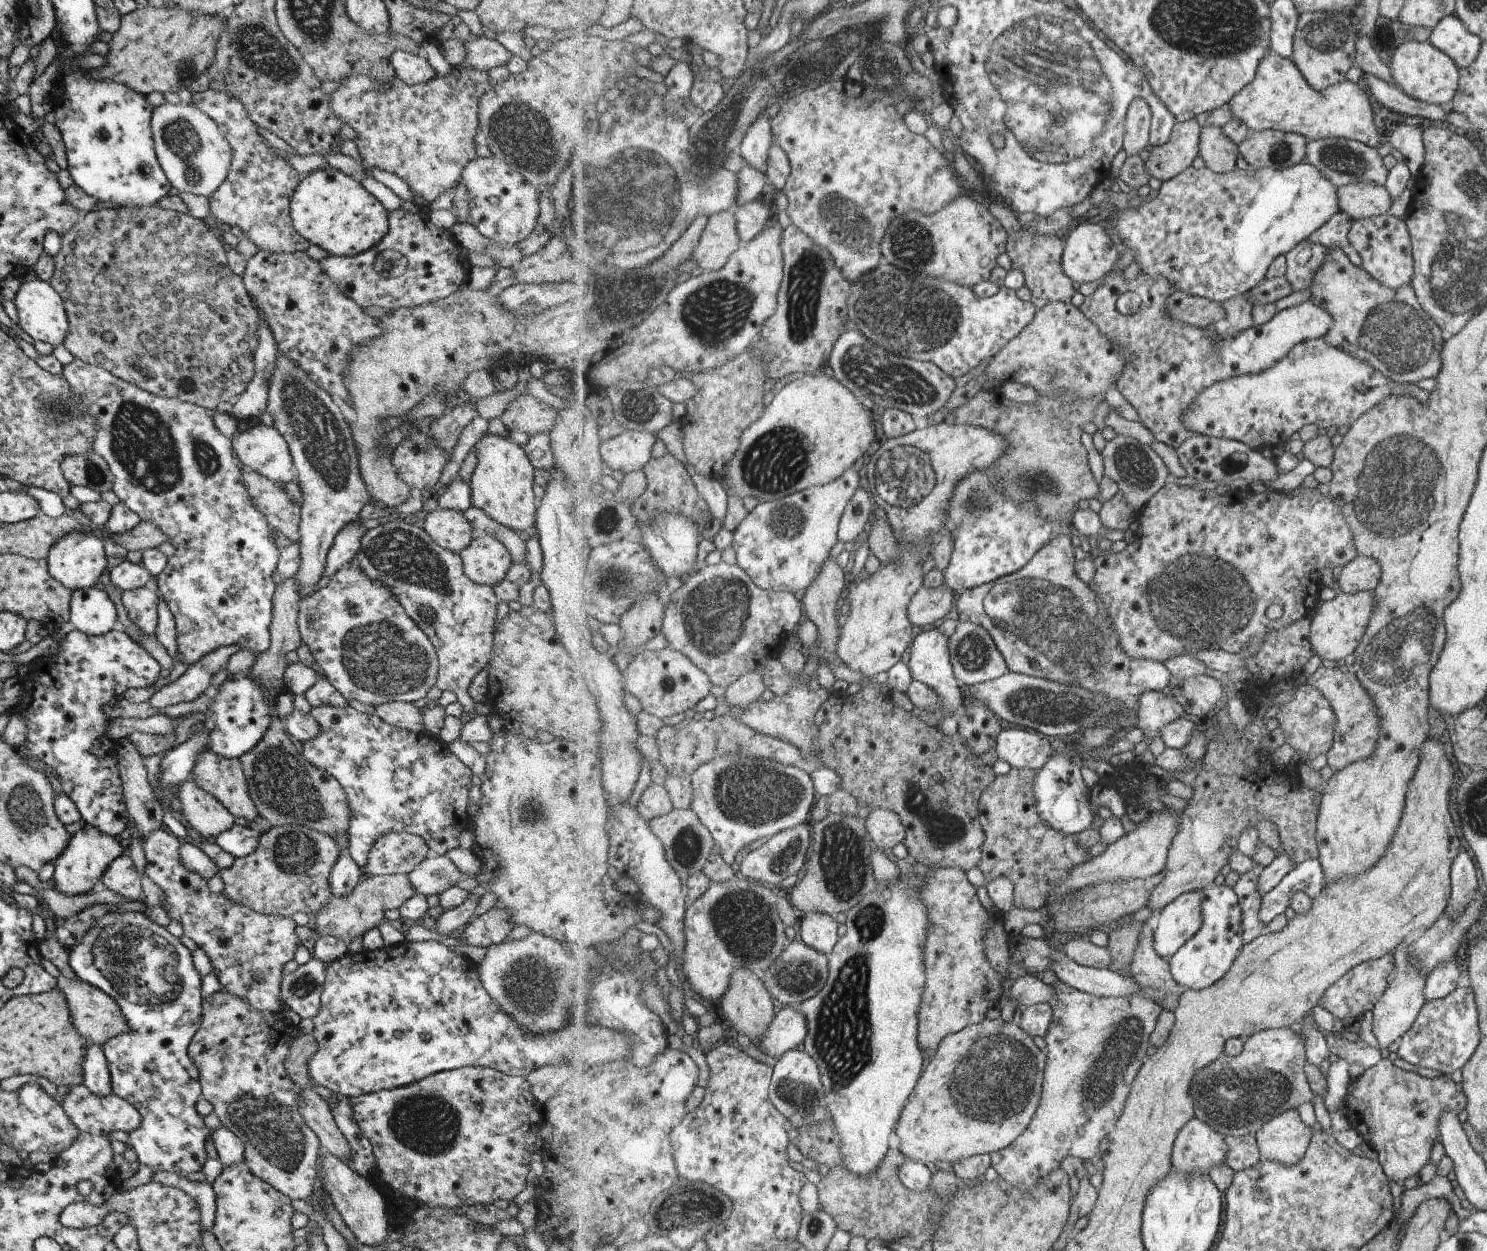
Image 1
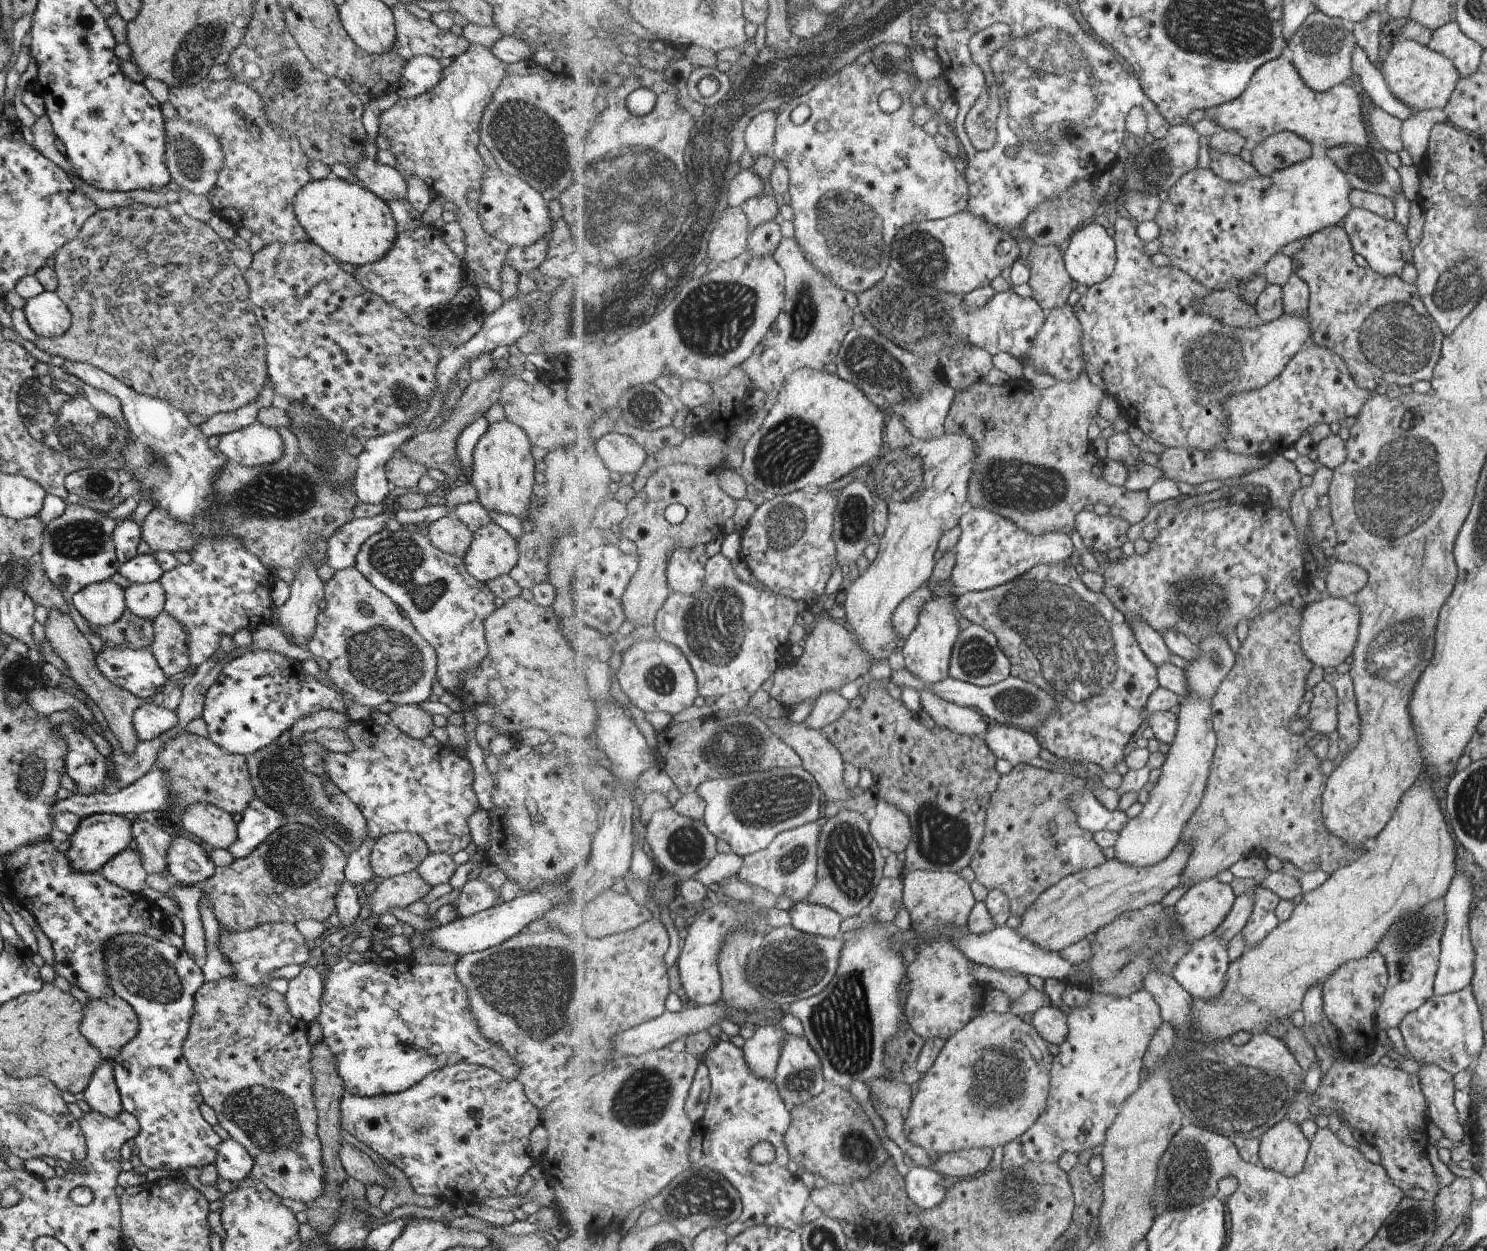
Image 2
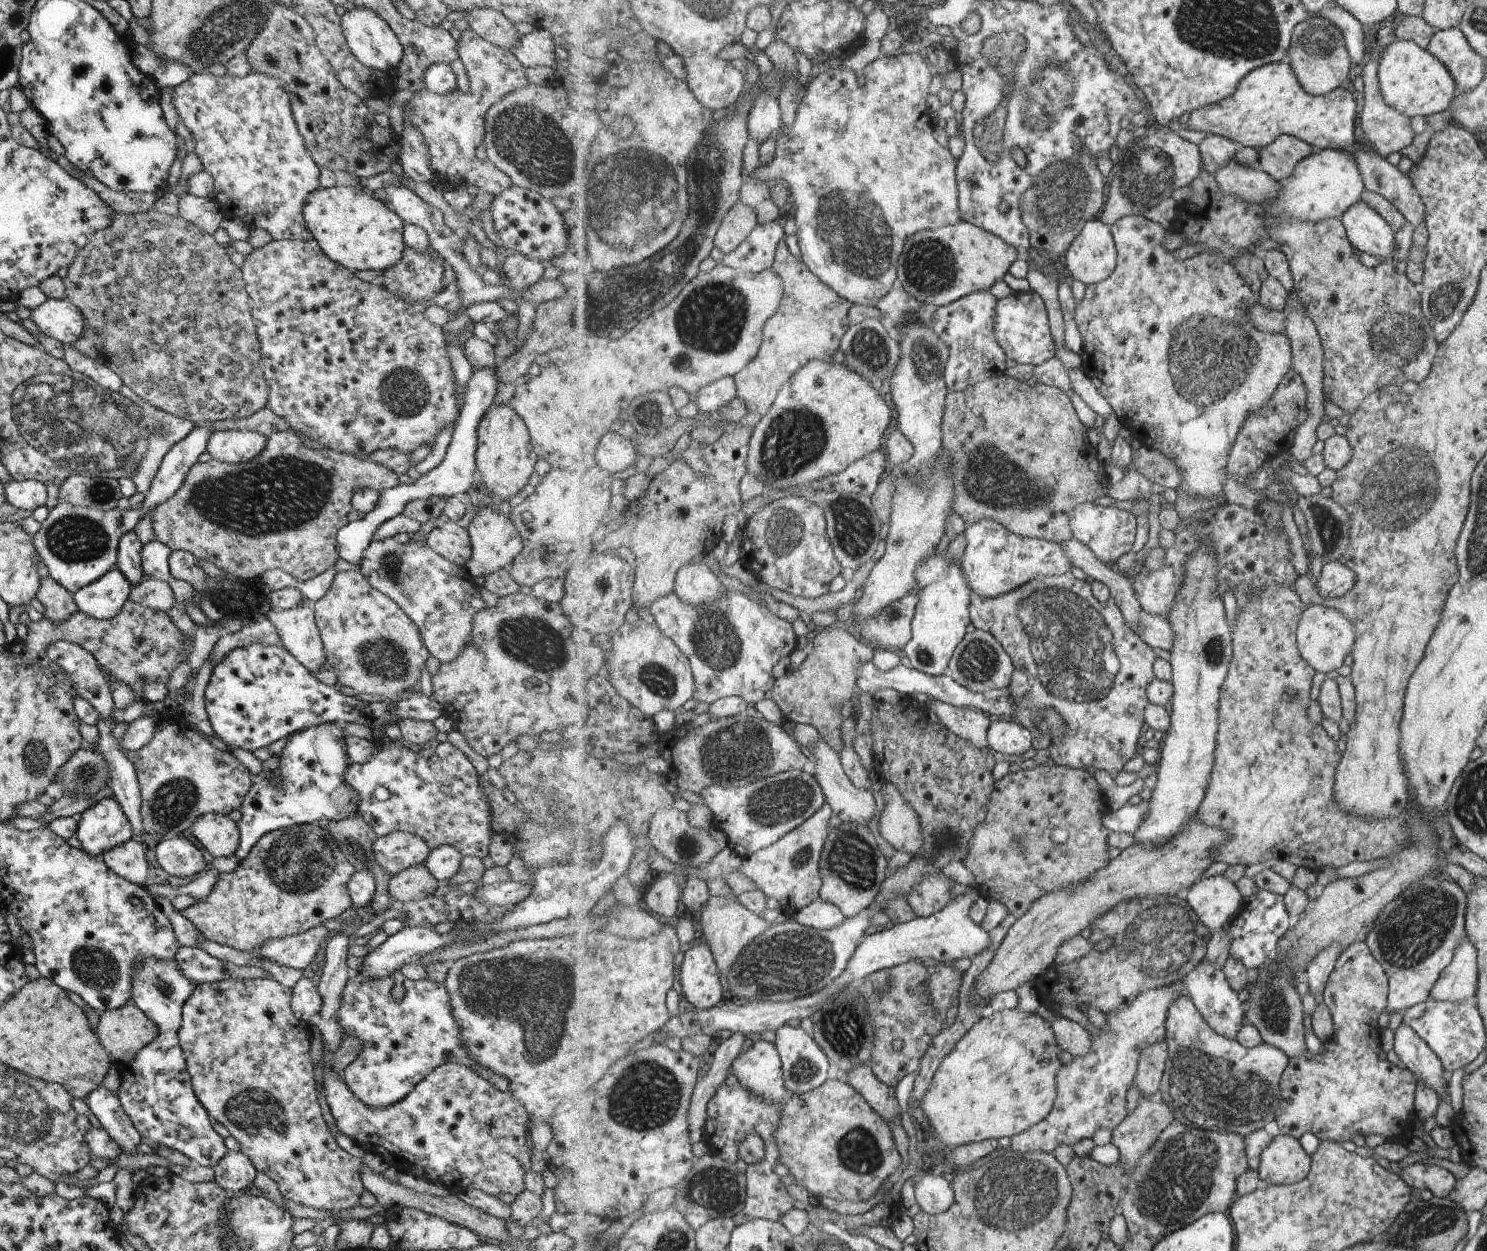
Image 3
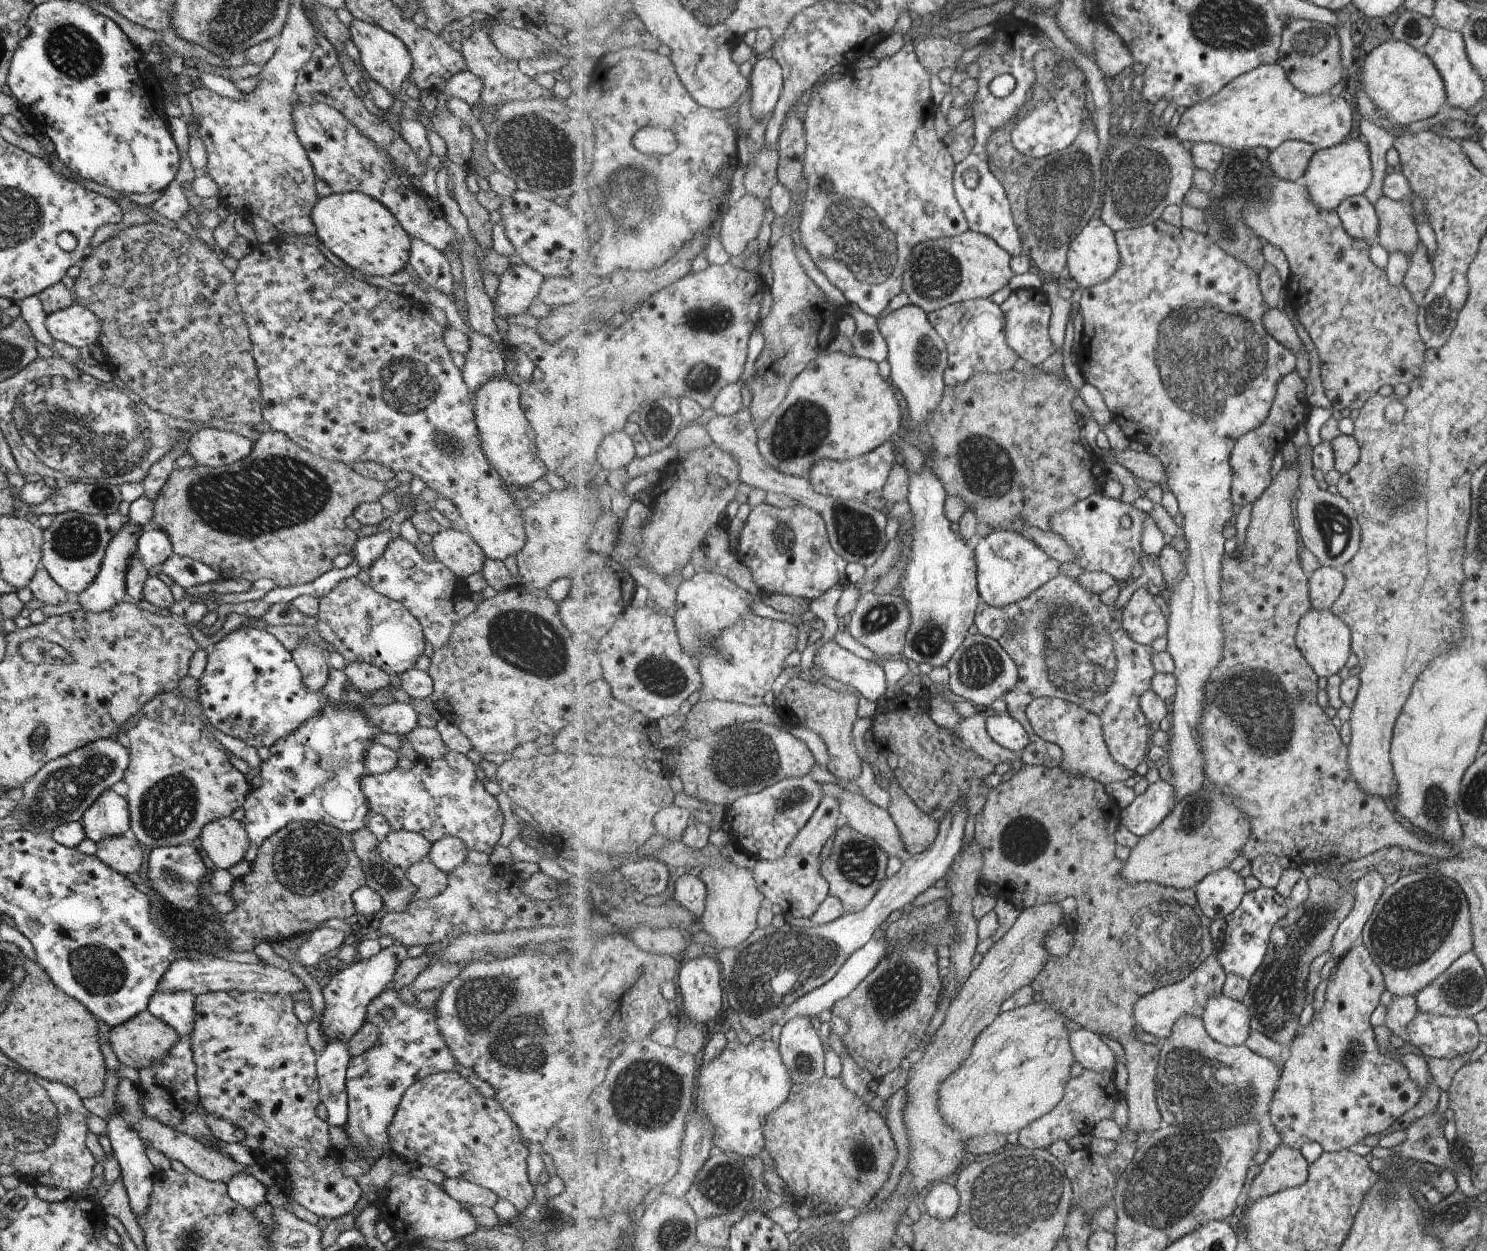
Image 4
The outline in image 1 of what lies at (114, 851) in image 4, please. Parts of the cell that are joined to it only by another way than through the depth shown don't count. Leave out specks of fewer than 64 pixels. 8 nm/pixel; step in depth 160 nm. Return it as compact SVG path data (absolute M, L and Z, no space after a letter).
M120 855L107 866L100 882L103 888L122 896L127 902L142 902L145 894L141 890L140 880L141 876L136 872L131 858Z

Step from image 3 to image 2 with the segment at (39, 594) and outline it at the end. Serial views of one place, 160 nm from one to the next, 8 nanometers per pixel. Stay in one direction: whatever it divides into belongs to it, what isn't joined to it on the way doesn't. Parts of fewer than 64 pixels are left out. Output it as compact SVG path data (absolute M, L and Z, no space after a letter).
M49 610L47 614L47 620L44 624L45 638L49 642L49 648L51 652L55 654L57 658L63 660L63 666L67 670L68 676L75 681L78 688L97 705L109 731L113 734L113 737L118 741L120 749L123 753L132 755L135 752L135 746L139 740L135 736L135 730L133 724L131 724L133 710L139 708L144 703L148 702L145 699L139 699L128 691L125 691L119 687L115 687L107 678L103 678L93 662L93 652L90 648L89 642L85 640L83 634L77 630L73 620L68 614L63 614L59 610Z

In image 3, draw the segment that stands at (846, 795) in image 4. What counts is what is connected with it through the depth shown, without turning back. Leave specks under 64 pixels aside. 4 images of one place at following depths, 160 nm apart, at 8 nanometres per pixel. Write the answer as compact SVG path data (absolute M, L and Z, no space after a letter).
M822 738L813 744L811 752L816 759L816 770L813 775L819 779L820 786L826 795L826 803L833 808L834 813L839 816L842 822L871 824L871 820L875 816L879 816L879 808L877 808L875 796L871 794L871 791L859 789L849 779L849 776L847 776L843 769L841 754L835 752Z

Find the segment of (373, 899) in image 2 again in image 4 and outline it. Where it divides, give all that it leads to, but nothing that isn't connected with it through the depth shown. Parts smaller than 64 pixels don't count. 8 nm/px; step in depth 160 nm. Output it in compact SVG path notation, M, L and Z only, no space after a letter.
M425 856L405 869L406 879L415 886L413 898L428 899L443 892L447 886L446 874Z

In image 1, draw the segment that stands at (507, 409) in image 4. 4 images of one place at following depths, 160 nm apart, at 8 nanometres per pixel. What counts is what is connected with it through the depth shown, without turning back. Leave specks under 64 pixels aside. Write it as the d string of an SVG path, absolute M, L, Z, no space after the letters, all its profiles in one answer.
M497 434L484 435L483 438L477 440L474 446L477 464L469 478L470 502L473 507L479 508L483 514L487 514L488 518L495 520L497 524L509 528L513 532L530 531L534 524L535 496L532 491L533 472L531 464L528 462L525 452L522 448L515 445L509 438L497 436Z

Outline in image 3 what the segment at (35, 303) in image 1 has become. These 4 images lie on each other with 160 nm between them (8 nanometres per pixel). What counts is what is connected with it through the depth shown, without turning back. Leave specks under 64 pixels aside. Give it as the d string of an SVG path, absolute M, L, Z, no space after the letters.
M46 299L30 312L35 326L59 344L71 345L82 333L84 318L80 310L68 299Z

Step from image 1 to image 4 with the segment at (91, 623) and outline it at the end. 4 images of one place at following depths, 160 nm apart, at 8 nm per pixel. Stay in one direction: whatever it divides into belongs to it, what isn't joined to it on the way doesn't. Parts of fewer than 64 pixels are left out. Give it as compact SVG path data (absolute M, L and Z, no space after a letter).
M127 521L126 525L122 526L110 541L104 550L104 555L100 564L99 572L95 575L94 581L73 599L78 602L83 611L89 611L92 613L100 613L110 609L115 603L121 603L123 596L125 596L125 573L128 567L128 562L135 556L136 544L141 530L140 526L134 522Z

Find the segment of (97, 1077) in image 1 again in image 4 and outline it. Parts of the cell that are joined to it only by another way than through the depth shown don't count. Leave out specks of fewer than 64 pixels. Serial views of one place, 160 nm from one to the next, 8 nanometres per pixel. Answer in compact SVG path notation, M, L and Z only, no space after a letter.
M119 1114L111 1115L106 1122L106 1136L109 1139L113 1151L113 1157L117 1160L120 1168L120 1177L128 1198L128 1205L135 1218L140 1219L147 1210L148 1198L152 1189L152 1179L157 1171L145 1155L145 1149L131 1125L123 1120Z

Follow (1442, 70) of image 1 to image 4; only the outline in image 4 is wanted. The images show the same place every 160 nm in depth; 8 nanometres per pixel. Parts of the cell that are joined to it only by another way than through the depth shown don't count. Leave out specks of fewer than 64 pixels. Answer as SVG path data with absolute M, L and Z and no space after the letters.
M1389 39L1367 54L1359 84L1389 120L1408 127L1433 116L1446 102L1446 89L1434 63L1407 42Z

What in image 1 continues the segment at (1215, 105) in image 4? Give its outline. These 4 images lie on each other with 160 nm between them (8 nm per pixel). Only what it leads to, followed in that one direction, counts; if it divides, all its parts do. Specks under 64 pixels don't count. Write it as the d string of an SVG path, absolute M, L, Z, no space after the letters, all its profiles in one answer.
M1268 53L1259 64L1255 81L1245 86L1228 105L1232 118L1247 124L1251 132L1274 129L1298 133L1308 140L1345 138L1375 149L1381 146L1371 100L1359 84L1345 80L1323 91L1314 90L1294 62L1279 54Z

